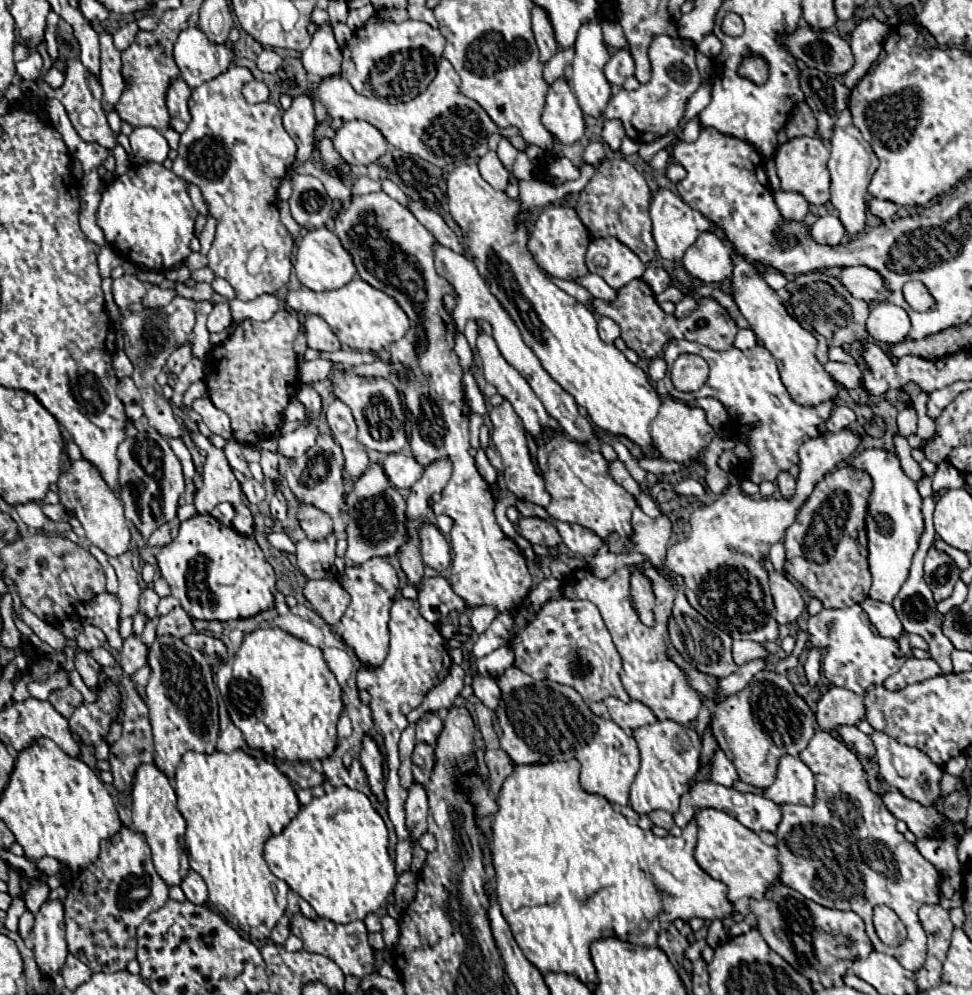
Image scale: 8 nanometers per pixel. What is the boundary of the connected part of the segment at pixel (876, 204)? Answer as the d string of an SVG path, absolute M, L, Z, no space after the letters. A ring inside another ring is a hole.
M872 199L868 207L870 207L870 211L872 211L876 217L880 217L880 219L888 219L888 217L892 217L892 215L898 211L898 205L896 205L896 203L892 203L892 201L882 201L882 199Z

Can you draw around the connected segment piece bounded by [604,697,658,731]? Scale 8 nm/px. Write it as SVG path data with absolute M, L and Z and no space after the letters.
M608 697L604 699L608 711L610 711L610 717L624 729L624 731L634 731L642 725L652 725L656 723L658 719L654 717L654 713L640 701L632 701L632 703L622 703L614 697Z

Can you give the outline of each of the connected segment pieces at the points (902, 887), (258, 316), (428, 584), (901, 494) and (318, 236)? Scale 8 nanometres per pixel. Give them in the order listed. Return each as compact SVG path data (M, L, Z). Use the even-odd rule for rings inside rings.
M818 729L808 747L800 753L800 759L810 767L816 779L816 797L814 805L782 805L782 823L778 825L778 851L780 851L780 881L796 889L804 897L830 907L830 909L848 909L862 917L866 923L866 933L876 951L892 955L910 971L918 971L926 959L926 935L918 921L918 909L924 903L940 903L940 873L932 863L928 863L914 843L906 841L902 833L896 831L896 817L884 807L878 793L868 787L862 761L854 751L844 747L830 733ZM876 905L888 905L904 921L908 929L908 939L900 947L884 945L872 925L872 911Z
M260 295L252 301L240 301L234 299L230 301L232 317L236 323L244 319L254 319L254 321L268 321L276 311L278 311L278 297L276 295Z
M424 577L418 591L420 591L418 595L420 615L430 623L438 623L450 611L458 611L458 613L468 611L468 607L464 607L464 599L460 599L452 591L450 583L444 577L432 577L432 579Z
M864 449L852 461L856 469L864 469L870 473L874 487L868 501L868 515L866 515L866 529L868 529L868 563L872 573L872 587L870 597L876 601L892 603L900 587L908 577L908 567L912 557L918 549L920 535L924 531L924 517L922 517L922 497L916 489L916 483L904 475L900 467L900 459L894 453L884 449Z
M326 227L312 229L298 241L294 271L298 275L298 281L312 291L340 289L356 277L356 265L352 261L352 255L342 247L340 239L332 231L328 231Z

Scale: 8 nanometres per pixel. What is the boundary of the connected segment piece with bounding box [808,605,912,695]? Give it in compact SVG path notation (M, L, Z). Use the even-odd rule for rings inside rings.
M852 605L848 609L822 609L818 615L808 619L810 643L816 647L824 647L826 655L822 661L822 669L826 679L836 685L850 689L858 695L864 695L868 687L882 685L892 673L896 673L906 659L912 655L898 655L898 641L884 639L876 635L876 627L868 623L868 615L860 605Z

